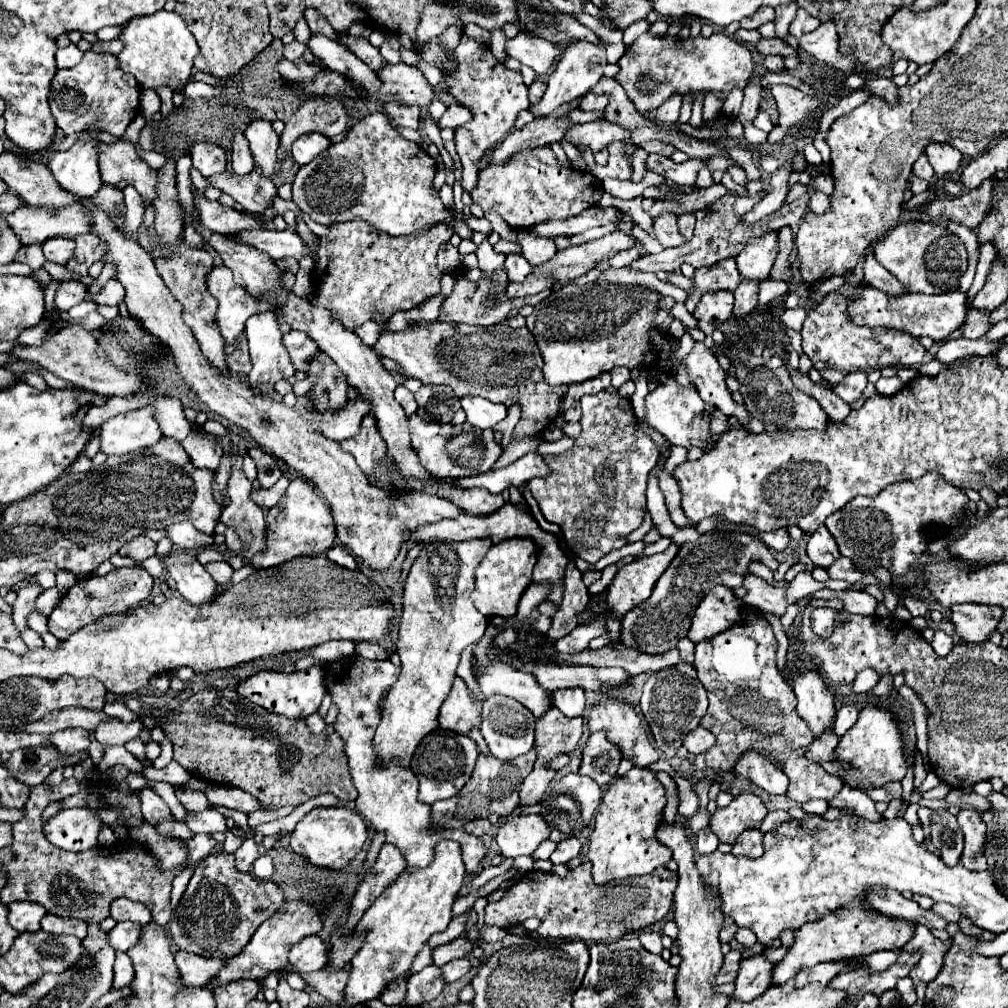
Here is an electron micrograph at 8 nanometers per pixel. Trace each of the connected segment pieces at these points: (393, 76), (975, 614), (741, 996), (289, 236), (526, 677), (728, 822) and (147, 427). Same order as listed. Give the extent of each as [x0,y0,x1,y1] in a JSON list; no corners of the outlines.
[[374,63,436,109],[950,605,1004,643],[730,955,774,1001],[234,229,308,261],[474,663,552,717],[710,793,766,845],[100,407,162,455]]

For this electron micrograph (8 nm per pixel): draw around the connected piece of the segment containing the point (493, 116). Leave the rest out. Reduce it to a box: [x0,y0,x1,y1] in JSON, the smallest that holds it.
[446,35,530,193]

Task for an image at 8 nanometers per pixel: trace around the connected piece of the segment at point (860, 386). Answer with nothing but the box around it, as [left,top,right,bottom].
[834,371,868,403]

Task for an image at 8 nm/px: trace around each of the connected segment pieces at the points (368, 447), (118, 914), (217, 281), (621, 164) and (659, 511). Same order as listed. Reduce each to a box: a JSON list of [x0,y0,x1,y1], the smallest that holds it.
[[340,413,386,479],[110,899,152,925],[208,265,270,345],[594,141,632,181],[646,465,682,537]]

